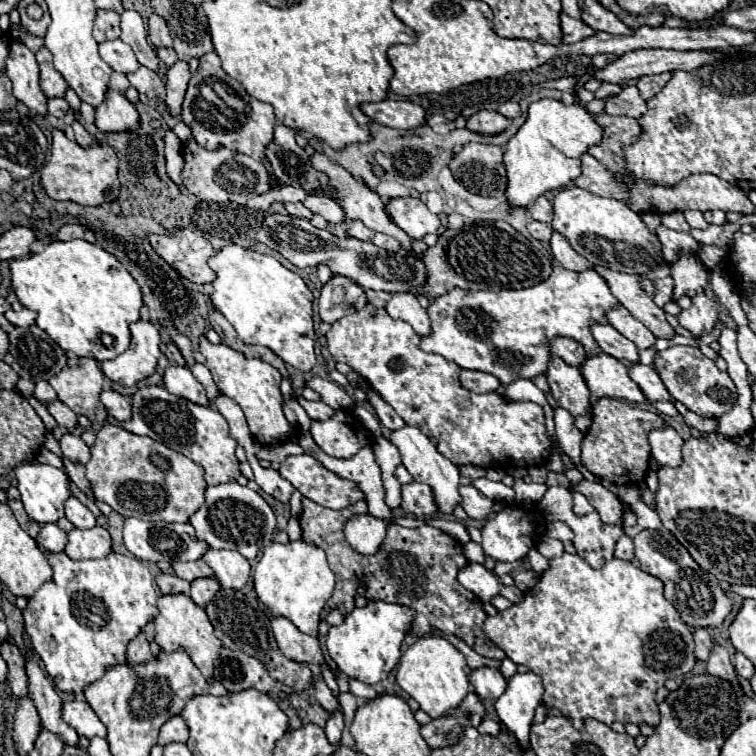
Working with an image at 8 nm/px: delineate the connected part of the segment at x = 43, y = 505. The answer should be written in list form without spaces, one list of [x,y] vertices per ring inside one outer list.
[[[23,463],[15,469],[19,481],[21,503],[29,519],[39,525],[57,523],[63,513],[63,503],[71,497],[67,475],[51,465]]]

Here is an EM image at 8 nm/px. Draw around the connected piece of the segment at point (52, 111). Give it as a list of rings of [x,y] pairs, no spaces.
[[[55,97],[55,99],[49,99],[49,115],[63,119],[67,111],[69,111],[69,105],[67,105],[67,101],[65,101],[63,97]]]

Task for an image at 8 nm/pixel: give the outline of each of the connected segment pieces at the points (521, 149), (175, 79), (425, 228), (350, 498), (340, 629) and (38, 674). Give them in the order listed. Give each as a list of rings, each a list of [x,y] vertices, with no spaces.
[[[541,99],[529,105],[527,121],[511,137],[503,151],[503,163],[507,169],[505,197],[511,209],[529,209],[535,199],[547,191],[559,191],[581,175],[581,155],[591,147],[599,145],[603,129],[595,117],[581,105],[565,107],[563,101]]]
[[[177,61],[167,69],[165,105],[173,117],[177,117],[181,113],[181,103],[183,103],[189,79],[191,79],[191,73],[189,73],[189,65],[185,61]]]
[[[399,197],[387,203],[389,217],[413,239],[423,239],[427,233],[435,233],[441,225],[439,217],[427,209],[421,199]]]
[[[293,455],[293,457],[287,457],[287,459],[281,463],[279,473],[281,473],[303,497],[307,497],[307,499],[311,499],[311,501],[315,501],[315,503],[319,503],[319,505],[323,505],[323,507],[327,507],[327,509],[339,511],[339,509],[345,509],[345,507],[349,507],[349,505],[353,505],[353,503],[365,499],[365,493],[363,493],[353,481],[343,479],[343,477],[335,475],[333,471],[325,469],[325,467],[323,467],[315,457],[311,457],[311,455]]]
[[[369,601],[367,607],[355,607],[341,625],[331,627],[327,633],[327,651],[349,679],[357,679],[369,685],[383,681],[401,657],[401,641],[415,617],[415,611],[397,603]]]
[[[27,659],[29,675],[29,699],[35,703],[35,709],[41,717],[41,727],[55,733],[65,745],[77,745],[79,735],[61,719],[61,697],[53,687],[51,679],[43,673],[35,659]]]

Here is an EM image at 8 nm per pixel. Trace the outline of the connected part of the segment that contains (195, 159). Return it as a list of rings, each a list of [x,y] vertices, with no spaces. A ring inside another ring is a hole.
[[[191,139],[185,145],[185,167],[183,167],[183,183],[191,195],[195,195],[201,201],[213,201],[213,203],[237,203],[243,205],[251,197],[257,197],[261,193],[267,193],[269,187],[269,175],[263,163],[241,155],[231,153],[225,147],[219,147],[215,151],[207,151],[201,145],[197,145],[195,139]]]

